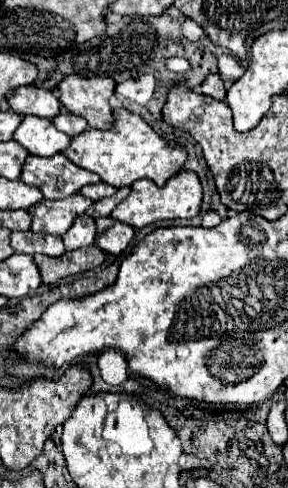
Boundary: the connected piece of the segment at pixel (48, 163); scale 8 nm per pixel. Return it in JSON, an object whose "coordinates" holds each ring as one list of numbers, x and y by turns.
{"coordinates":[[55,154,51,158,27,156,21,180,25,184,37,186,45,198,57,200,77,194,87,184,97,184,101,178,95,172,87,172,69,162,63,154]]}

